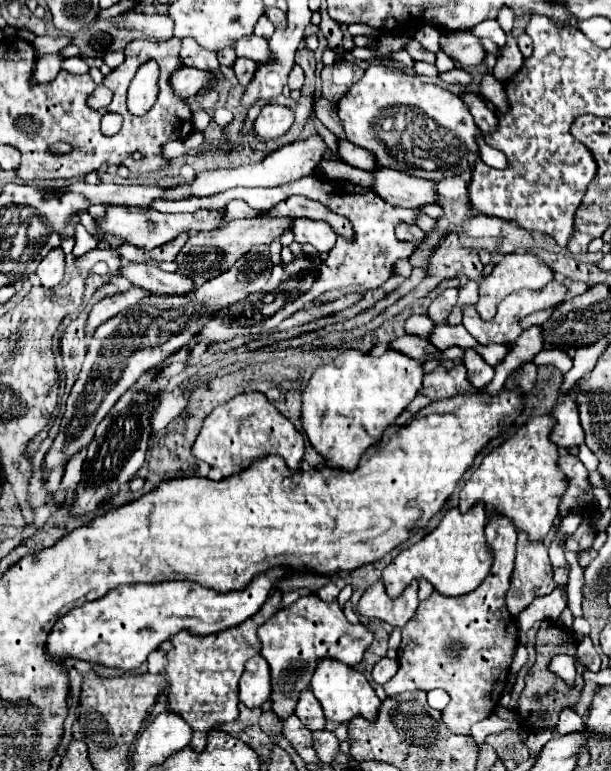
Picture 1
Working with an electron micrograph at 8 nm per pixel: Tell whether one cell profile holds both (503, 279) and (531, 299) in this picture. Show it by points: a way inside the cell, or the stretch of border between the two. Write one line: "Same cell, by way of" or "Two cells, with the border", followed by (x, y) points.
Two cells, with the border (476, 305), (479, 315), (484, 320), (489, 320), (495, 316), (498, 304), (506, 296), (523, 289), (539, 290), (557, 279)

